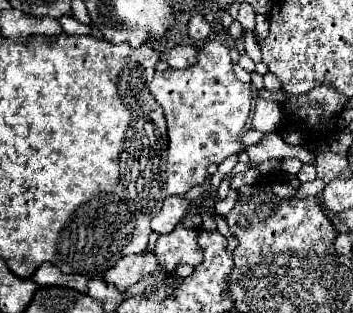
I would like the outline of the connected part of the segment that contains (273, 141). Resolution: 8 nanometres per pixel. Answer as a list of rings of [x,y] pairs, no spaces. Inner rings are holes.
[[[267,133],[263,141],[251,145],[251,147],[247,149],[247,155],[249,155],[251,165],[257,167],[259,163],[269,161],[269,159],[297,157],[297,147],[287,145],[287,143],[281,139],[281,135],[277,135],[277,133]]]

